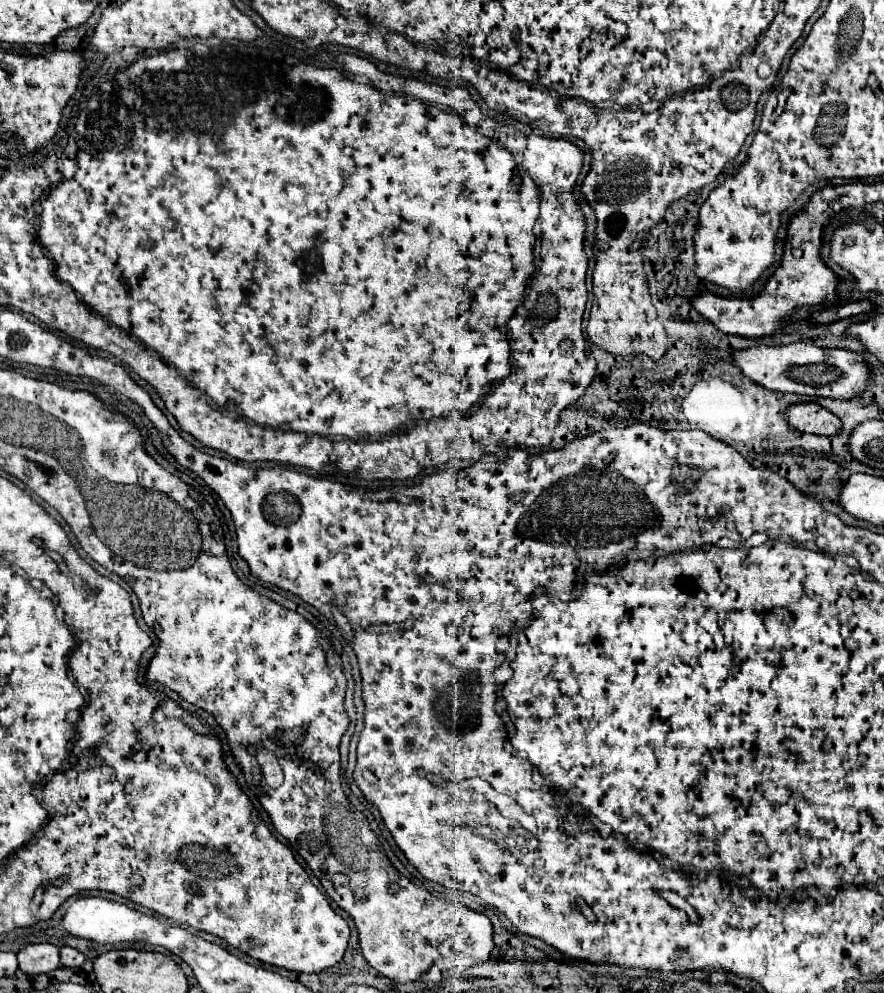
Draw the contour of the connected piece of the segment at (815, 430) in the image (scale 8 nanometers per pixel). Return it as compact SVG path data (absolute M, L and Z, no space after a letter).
M798 401L790 405L786 409L786 421L792 429L802 433L826 437L840 433L840 419L814 401Z

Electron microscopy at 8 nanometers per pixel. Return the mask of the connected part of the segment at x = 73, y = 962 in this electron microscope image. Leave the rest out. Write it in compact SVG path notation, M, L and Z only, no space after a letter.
M60 947L60 963L64 967L80 967L84 963L84 955L72 947Z

